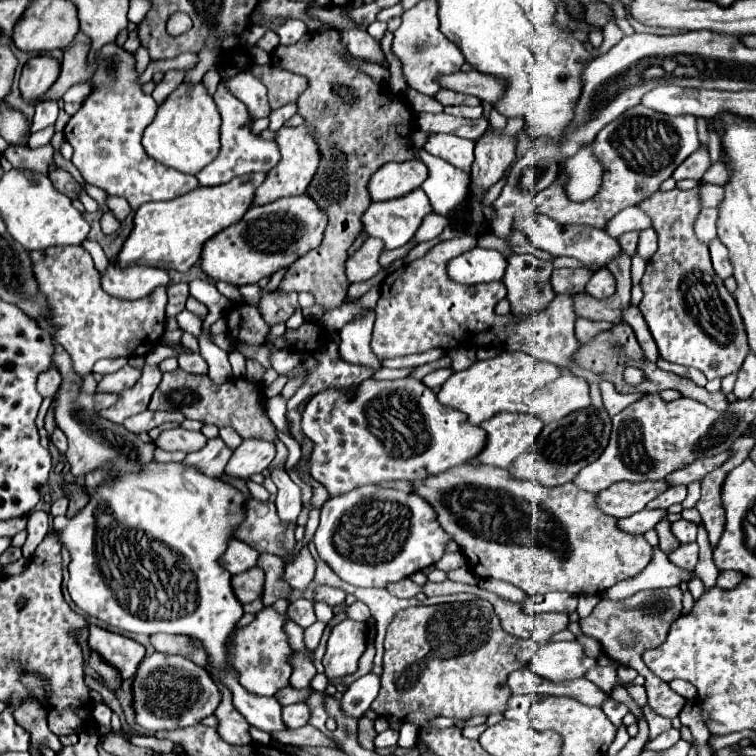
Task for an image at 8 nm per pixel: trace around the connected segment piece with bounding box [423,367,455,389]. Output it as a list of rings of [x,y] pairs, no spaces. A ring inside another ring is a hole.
[[[451,367],[449,369],[437,369],[437,371],[433,371],[433,373],[429,373],[427,377],[423,377],[423,383],[427,385],[427,387],[439,387],[439,385],[443,385],[445,381],[447,381],[447,377],[451,377],[451,373],[455,373]]]

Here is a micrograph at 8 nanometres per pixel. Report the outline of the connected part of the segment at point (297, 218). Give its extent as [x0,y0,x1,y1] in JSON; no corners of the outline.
[199,195,327,285]

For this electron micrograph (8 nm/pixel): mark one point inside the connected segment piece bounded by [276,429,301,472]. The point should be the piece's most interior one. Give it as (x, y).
(293, 447)

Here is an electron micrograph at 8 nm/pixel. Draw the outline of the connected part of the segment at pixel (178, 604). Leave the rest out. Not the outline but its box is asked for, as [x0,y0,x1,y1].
[53,461,287,733]

